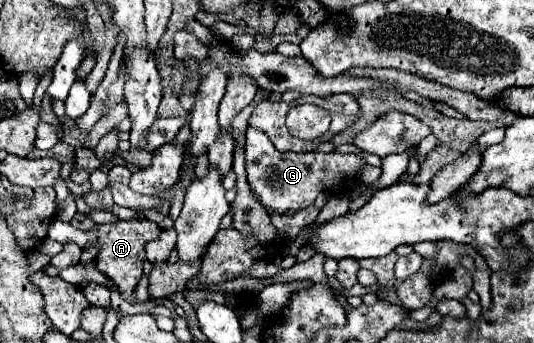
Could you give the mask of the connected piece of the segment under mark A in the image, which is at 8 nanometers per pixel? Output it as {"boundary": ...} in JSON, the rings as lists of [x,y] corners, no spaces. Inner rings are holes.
{"boundary":[[[129,220],[129,222],[117,222],[117,224],[103,224],[97,230],[87,232],[91,242],[99,242],[99,254],[95,258],[99,272],[103,272],[107,278],[111,278],[123,296],[123,300],[135,304],[135,290],[143,276],[143,263],[146,259],[145,244],[149,240],[155,240],[159,236],[161,228],[155,222],[149,220]]]}

